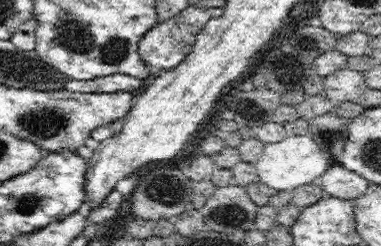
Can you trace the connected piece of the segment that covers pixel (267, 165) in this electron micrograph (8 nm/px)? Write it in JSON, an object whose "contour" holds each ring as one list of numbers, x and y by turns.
{"contour":[[309,135,275,137,265,139,263,154,255,165,258,179,274,192,292,193,297,187,316,182,331,167,327,157,322,155,314,139]]}

